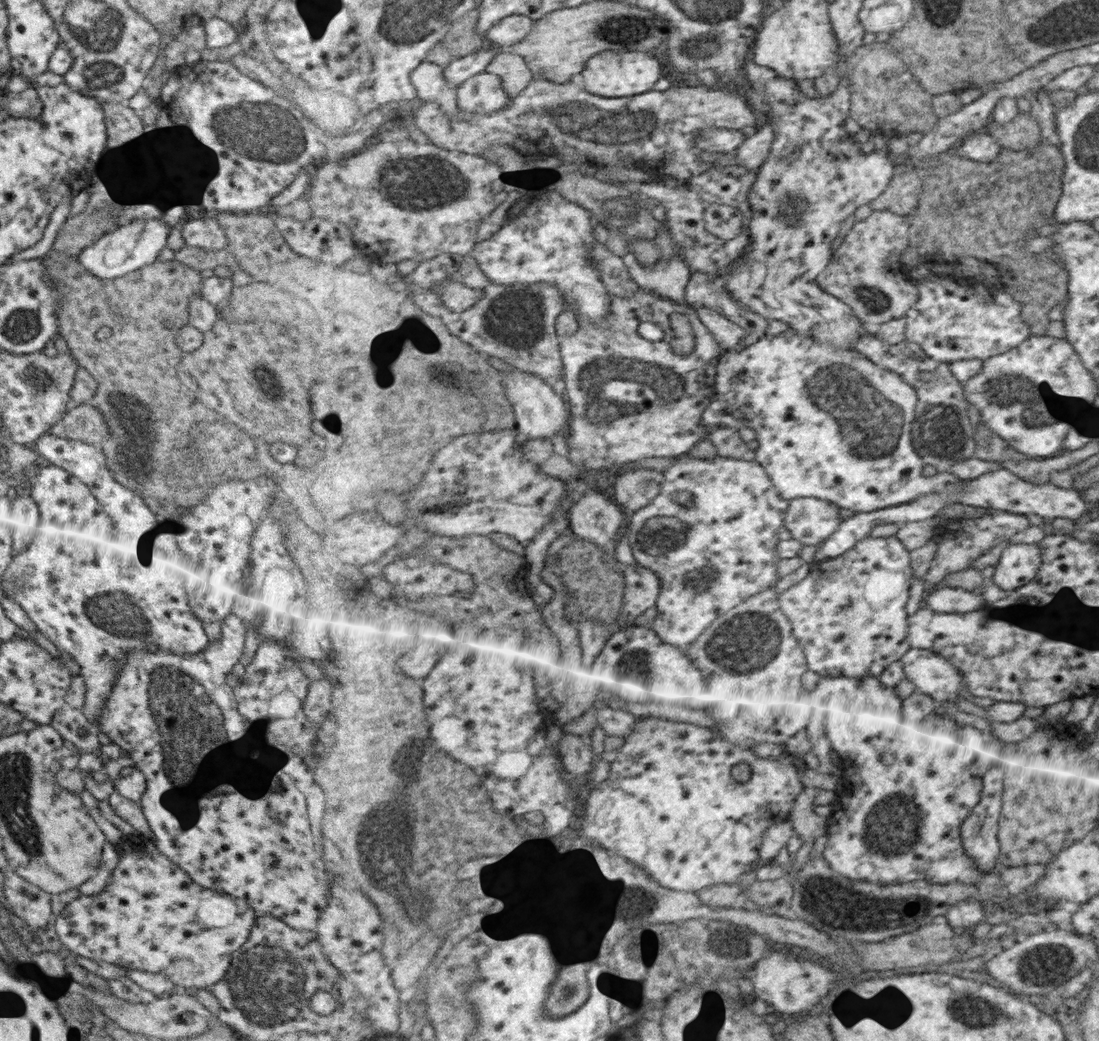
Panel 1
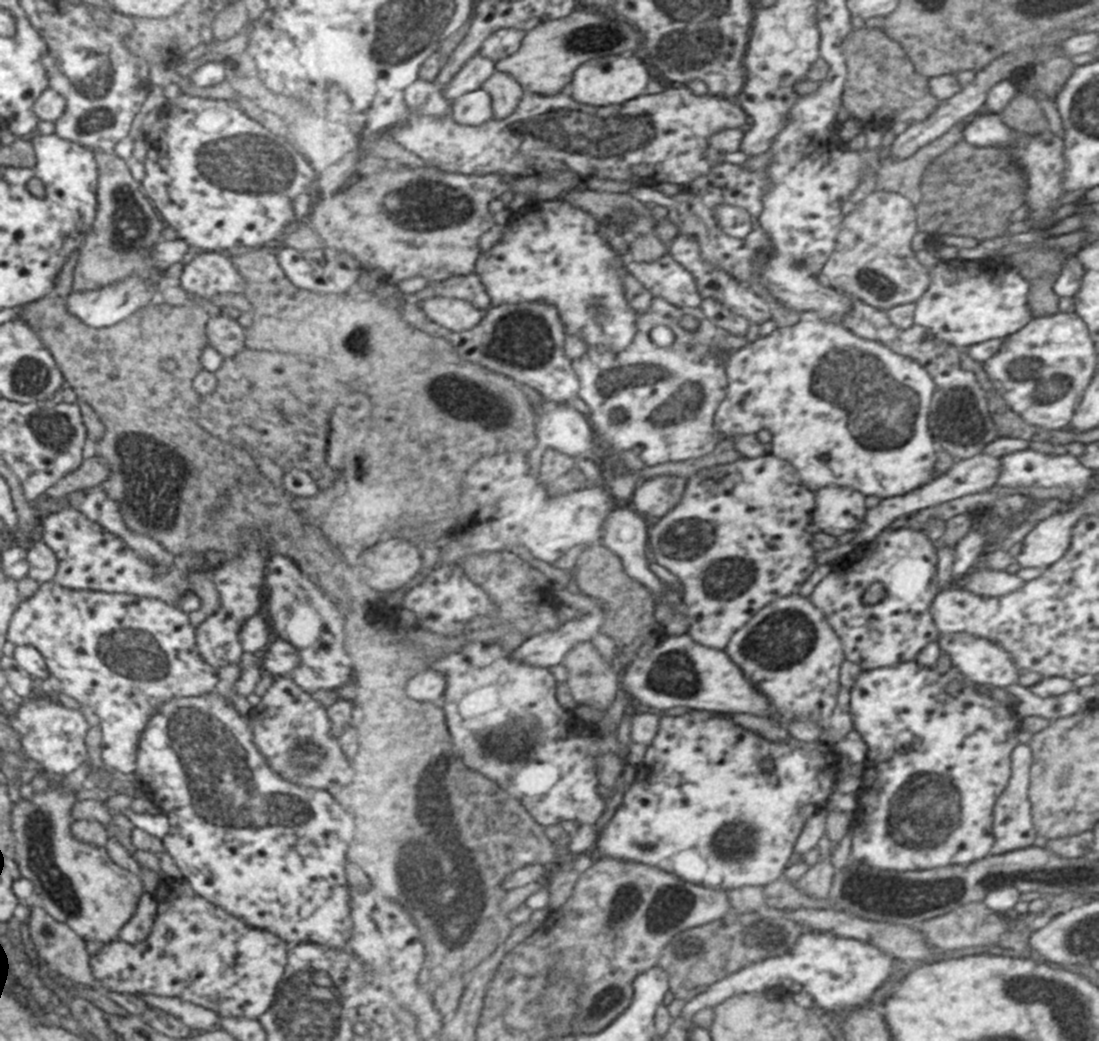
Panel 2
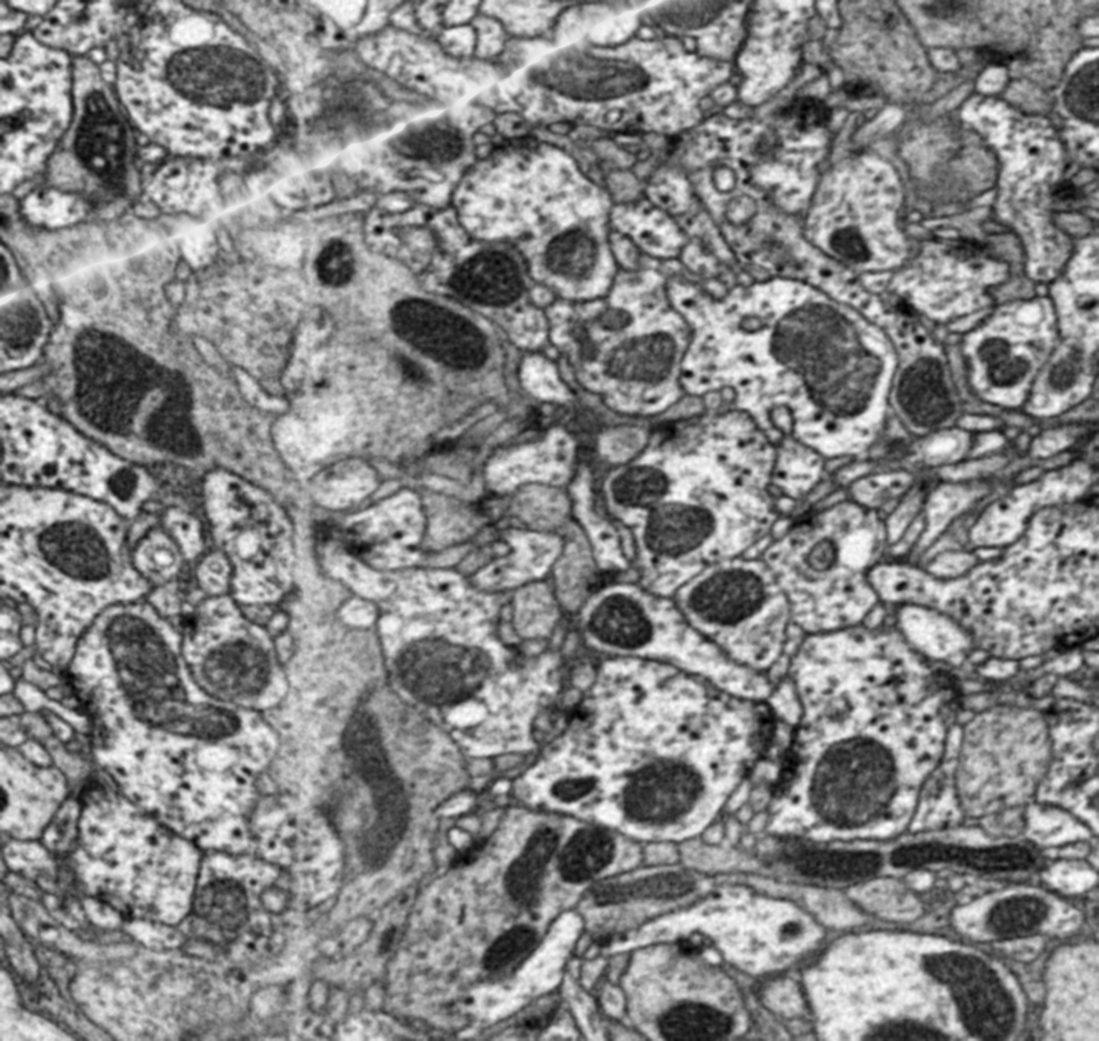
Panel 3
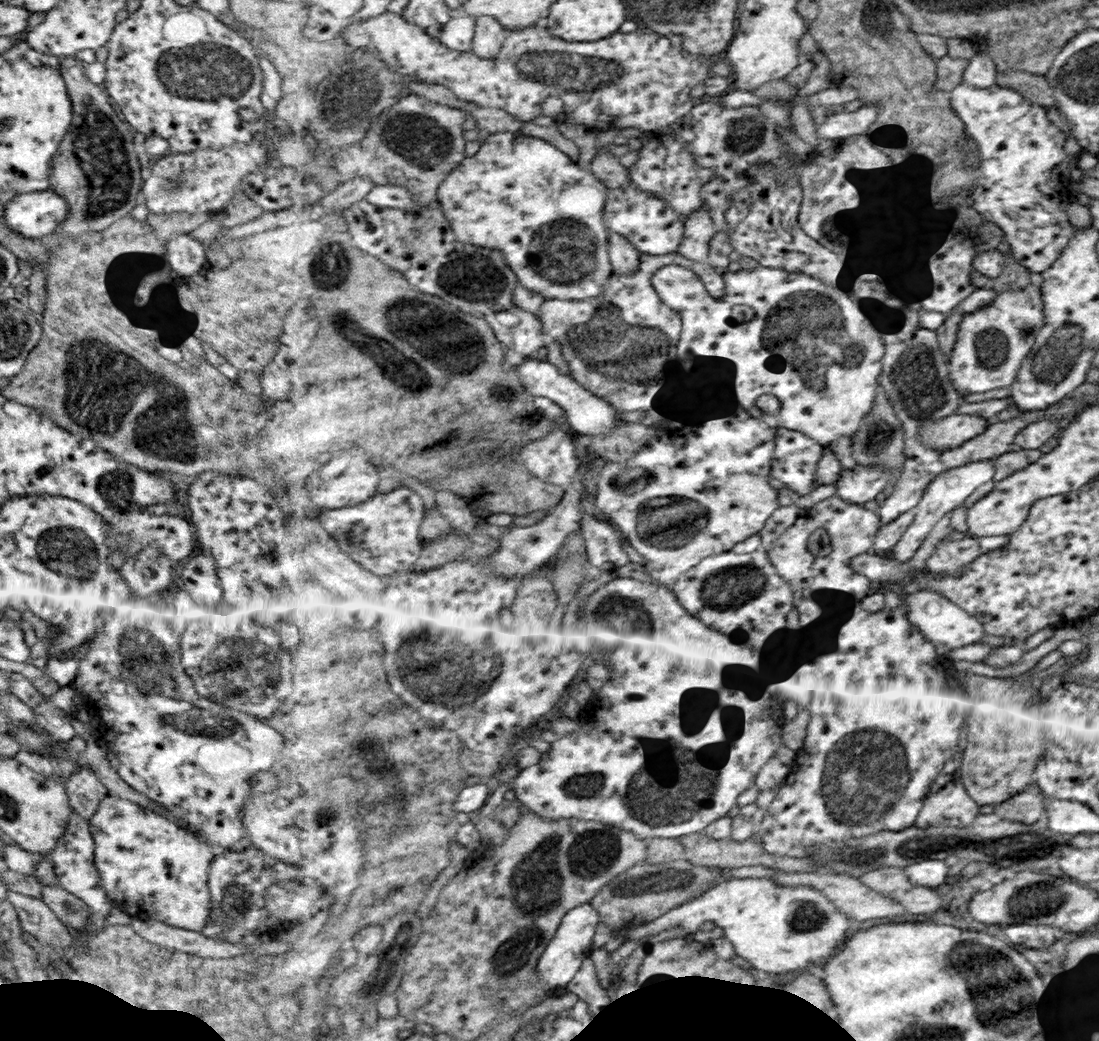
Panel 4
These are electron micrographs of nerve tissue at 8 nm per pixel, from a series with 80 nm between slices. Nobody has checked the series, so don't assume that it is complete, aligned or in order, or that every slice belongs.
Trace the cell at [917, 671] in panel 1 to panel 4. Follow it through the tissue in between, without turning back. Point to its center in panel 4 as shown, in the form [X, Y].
[934, 615]

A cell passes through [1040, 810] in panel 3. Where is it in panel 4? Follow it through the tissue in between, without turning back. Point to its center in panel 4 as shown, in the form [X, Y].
[1066, 817]

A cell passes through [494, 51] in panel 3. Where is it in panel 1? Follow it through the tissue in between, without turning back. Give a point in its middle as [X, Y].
[516, 75]

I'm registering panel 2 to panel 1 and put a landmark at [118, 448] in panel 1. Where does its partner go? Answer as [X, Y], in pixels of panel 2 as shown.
[135, 492]

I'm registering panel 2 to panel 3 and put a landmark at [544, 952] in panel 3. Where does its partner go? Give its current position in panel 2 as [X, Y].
[636, 1011]

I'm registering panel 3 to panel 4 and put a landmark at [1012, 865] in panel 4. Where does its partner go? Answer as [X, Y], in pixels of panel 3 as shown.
[1002, 876]

